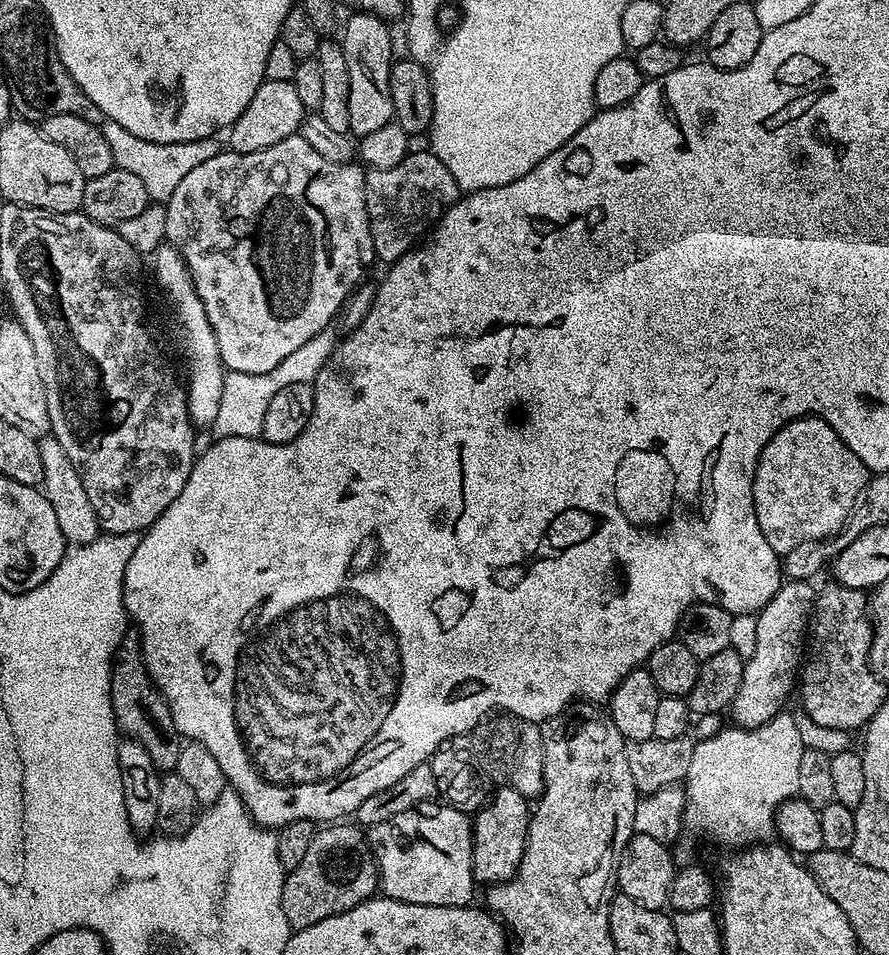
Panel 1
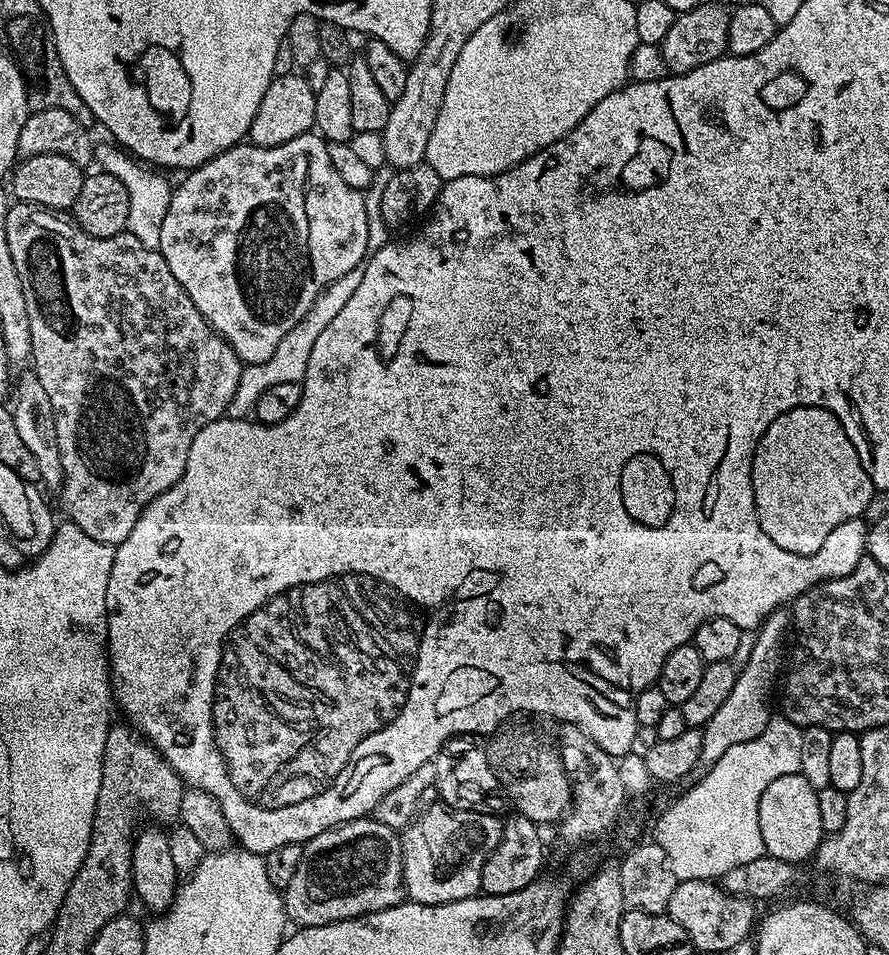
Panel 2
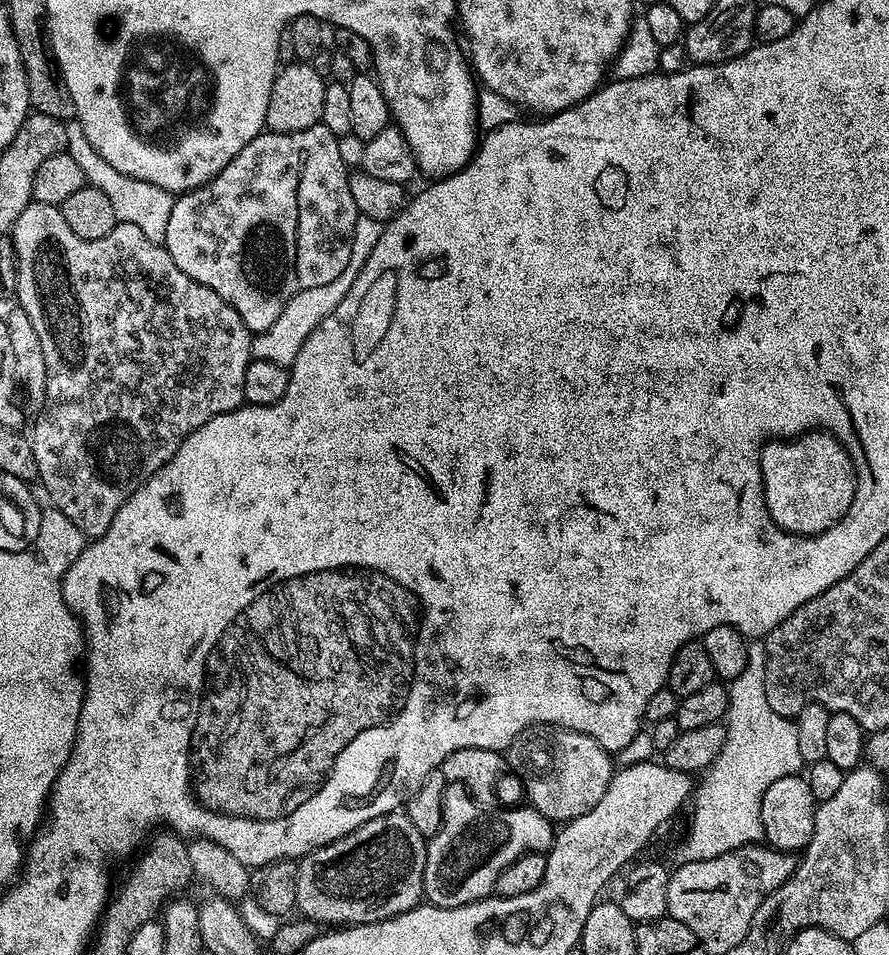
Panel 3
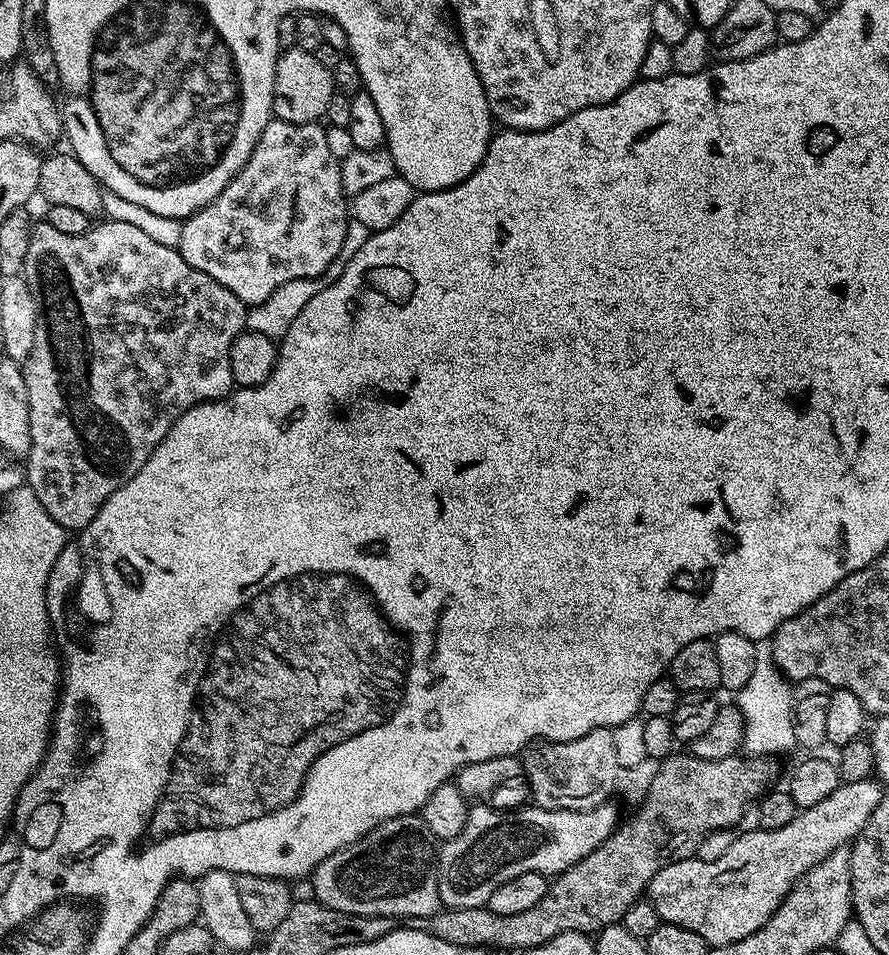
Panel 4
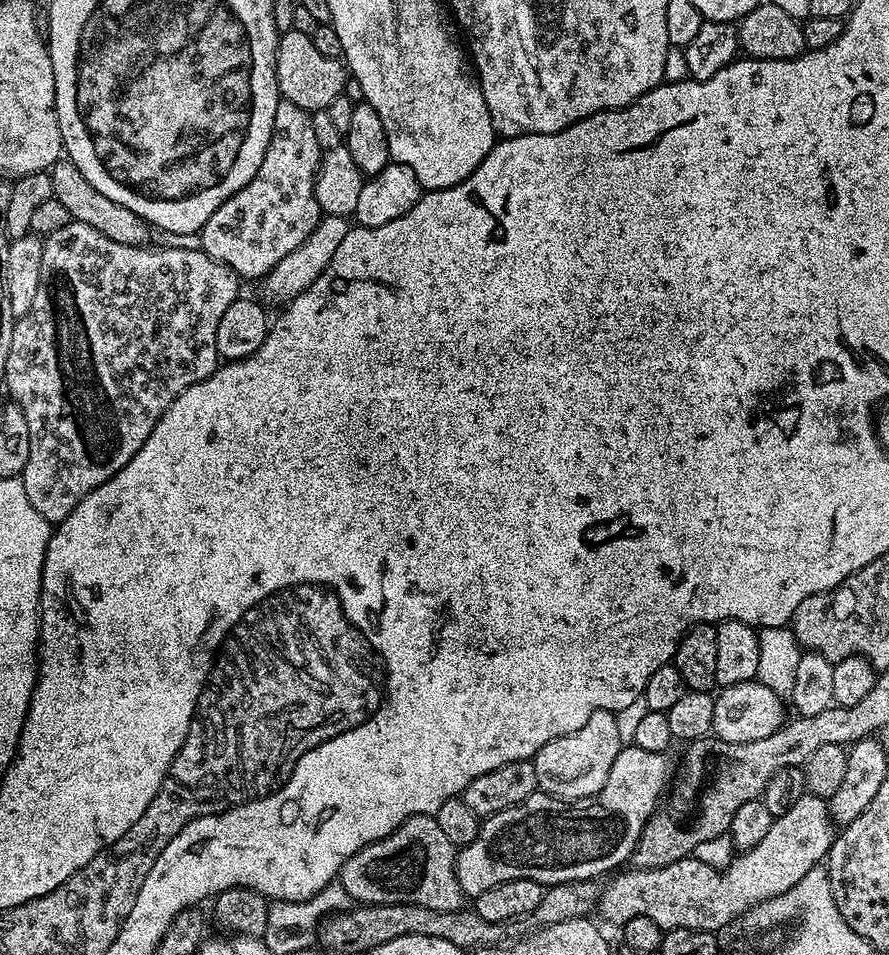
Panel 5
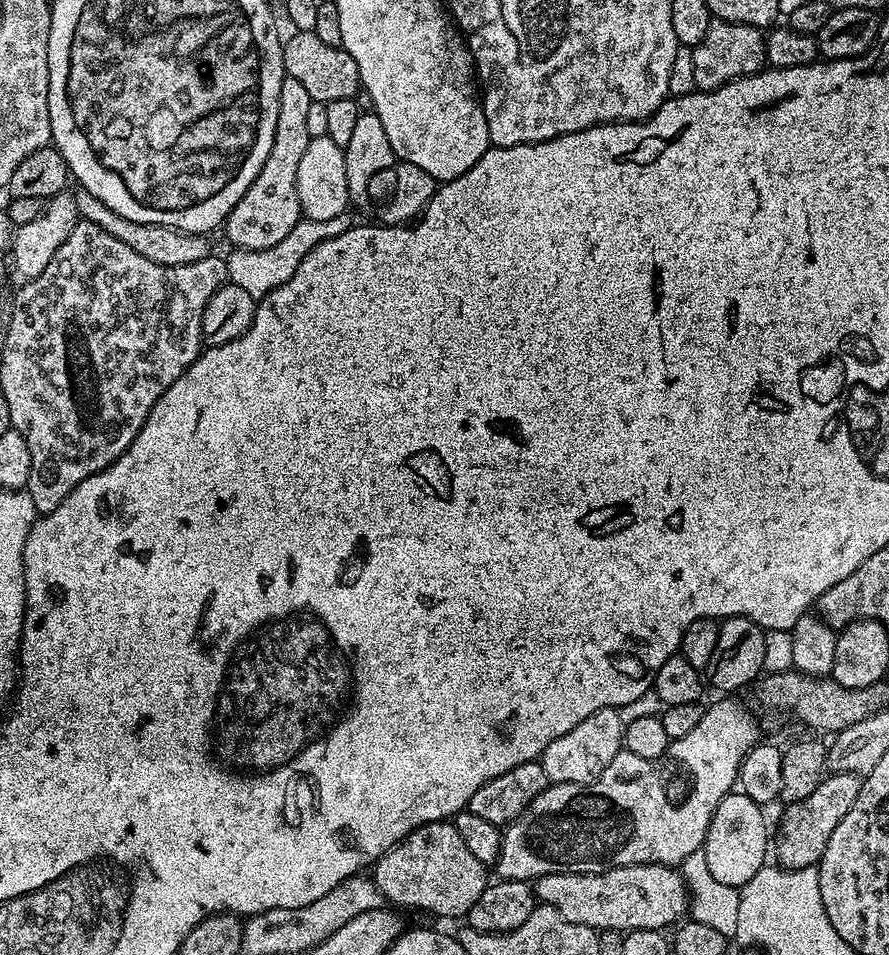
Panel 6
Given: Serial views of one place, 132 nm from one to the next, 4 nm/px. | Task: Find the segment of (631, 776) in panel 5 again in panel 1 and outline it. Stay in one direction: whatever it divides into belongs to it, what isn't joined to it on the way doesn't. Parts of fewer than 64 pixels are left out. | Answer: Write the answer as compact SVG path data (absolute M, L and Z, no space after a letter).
M440 803L402 810L402 814L367 829L368 846L380 871L378 888L387 899L451 908L473 903L472 820L466 813Z

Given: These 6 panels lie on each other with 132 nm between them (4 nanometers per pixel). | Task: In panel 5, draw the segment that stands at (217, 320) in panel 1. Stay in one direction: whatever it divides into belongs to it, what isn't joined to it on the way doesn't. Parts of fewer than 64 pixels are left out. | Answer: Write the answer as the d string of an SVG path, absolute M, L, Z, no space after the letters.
M281 98L278 110L274 110L272 137L262 166L258 166L258 174L210 214L198 233L199 251L225 264L245 281L259 281L267 276L286 254L298 250L320 224L322 213L316 197L316 172L320 169L321 155L312 113Z

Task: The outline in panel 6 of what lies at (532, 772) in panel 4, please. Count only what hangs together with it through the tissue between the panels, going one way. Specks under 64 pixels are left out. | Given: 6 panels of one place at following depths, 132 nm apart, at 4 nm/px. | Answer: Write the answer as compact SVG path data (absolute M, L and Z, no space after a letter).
M603 708L590 718L582 718L574 730L562 734L562 738L554 738L550 746L541 754L539 762L542 770L546 770L546 778L553 784L592 784L614 762L614 758L624 747L624 726L619 720L615 708Z

